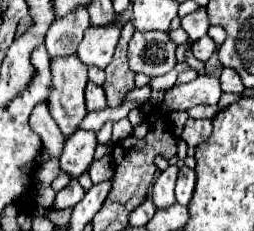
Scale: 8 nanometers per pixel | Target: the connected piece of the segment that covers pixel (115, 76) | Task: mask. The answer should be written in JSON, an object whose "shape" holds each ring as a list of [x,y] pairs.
{"shape":[[[127,22],[121,30],[121,38],[119,38],[119,44],[117,44],[117,50],[115,50],[115,56],[111,60],[111,64],[105,68],[105,74],[107,74],[107,80],[103,84],[103,90],[105,90],[105,96],[107,96],[107,104],[109,106],[119,106],[123,96],[135,88],[135,82],[133,82],[133,72],[131,68],[127,66],[127,44],[133,36],[133,24]]]}

